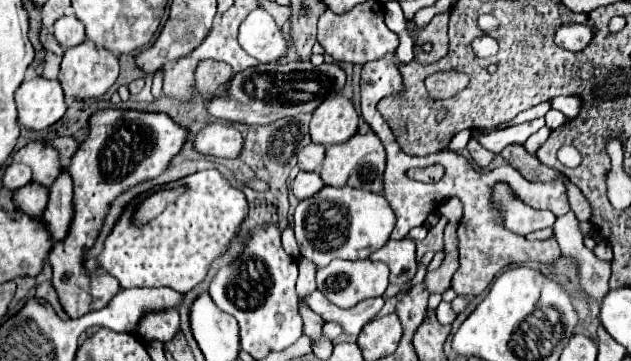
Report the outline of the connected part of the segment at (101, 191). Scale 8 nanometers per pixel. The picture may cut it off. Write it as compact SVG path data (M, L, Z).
M103 108L89 118L89 136L79 144L77 154L71 158L69 174L73 178L73 220L67 236L55 242L49 252L53 266L53 286L69 318L81 318L87 312L101 310L109 300L121 292L121 286L113 276L97 272L97 276L85 272L83 252L93 246L109 204L131 186L163 174L173 158L181 152L189 136L189 130L177 124L165 112L143 112L123 108Z

